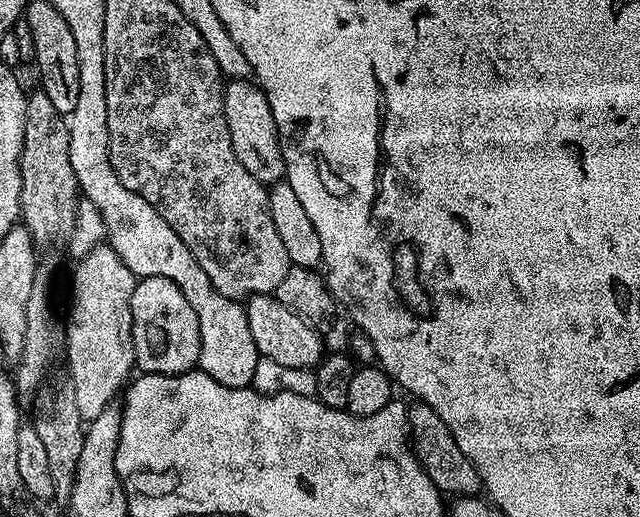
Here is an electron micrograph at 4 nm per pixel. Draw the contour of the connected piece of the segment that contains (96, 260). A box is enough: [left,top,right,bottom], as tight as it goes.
[66,245,136,421]

